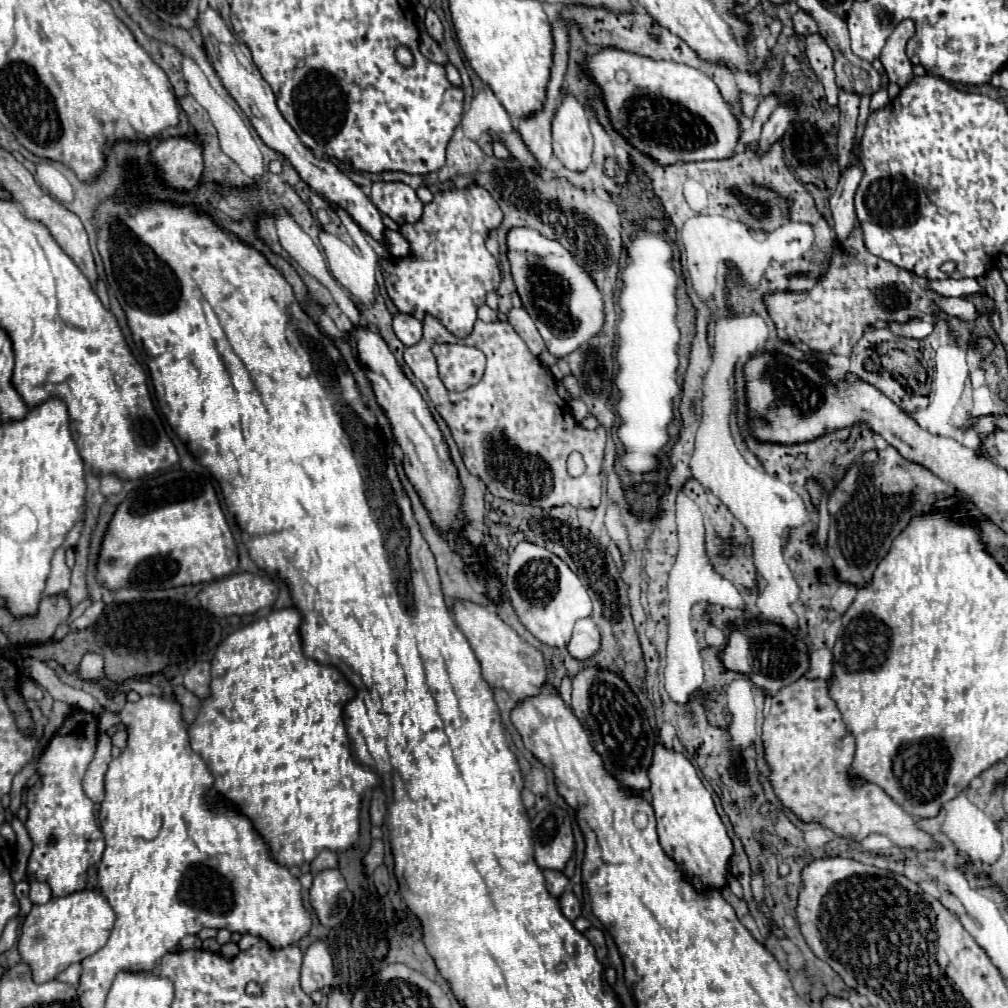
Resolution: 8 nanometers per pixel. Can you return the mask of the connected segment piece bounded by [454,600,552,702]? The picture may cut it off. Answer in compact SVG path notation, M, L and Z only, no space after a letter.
M458 600L458 602L454 602L454 618L456 618L458 628L468 638L468 642L482 666L482 676L490 686L510 692L514 696L514 700L518 700L518 702L522 702L524 698L538 696L542 692L542 686L552 676L548 658L542 654L542 650L528 644L506 622L502 622L496 614L494 604L478 606L478 604L472 604L466 600Z

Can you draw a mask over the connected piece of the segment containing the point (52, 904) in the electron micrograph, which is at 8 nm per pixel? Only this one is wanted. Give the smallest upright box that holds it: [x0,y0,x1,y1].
[18,890,116,984]

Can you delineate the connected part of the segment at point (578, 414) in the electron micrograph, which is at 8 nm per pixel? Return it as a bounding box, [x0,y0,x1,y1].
[569,398,589,422]

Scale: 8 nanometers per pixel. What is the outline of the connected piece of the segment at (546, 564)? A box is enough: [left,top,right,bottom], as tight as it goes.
[506,542,592,648]

